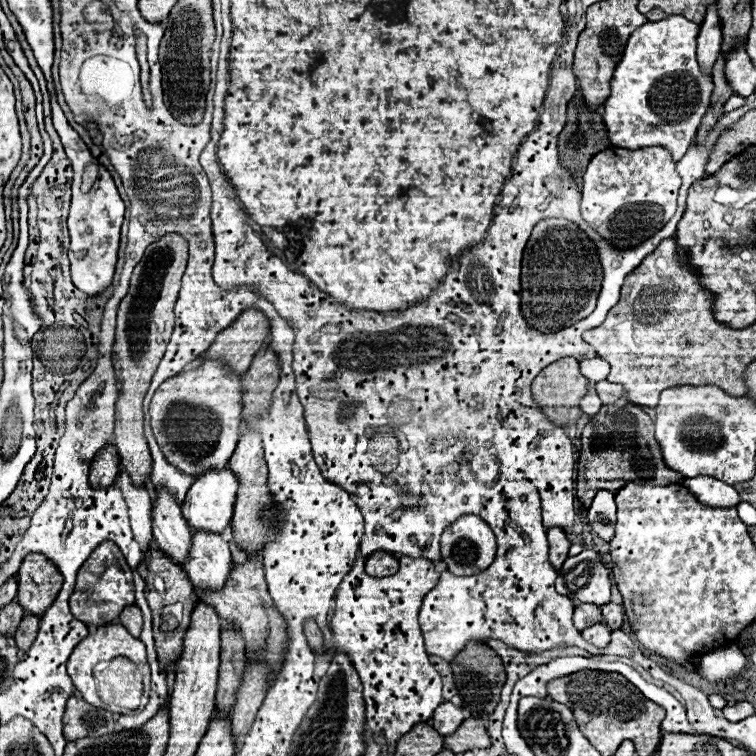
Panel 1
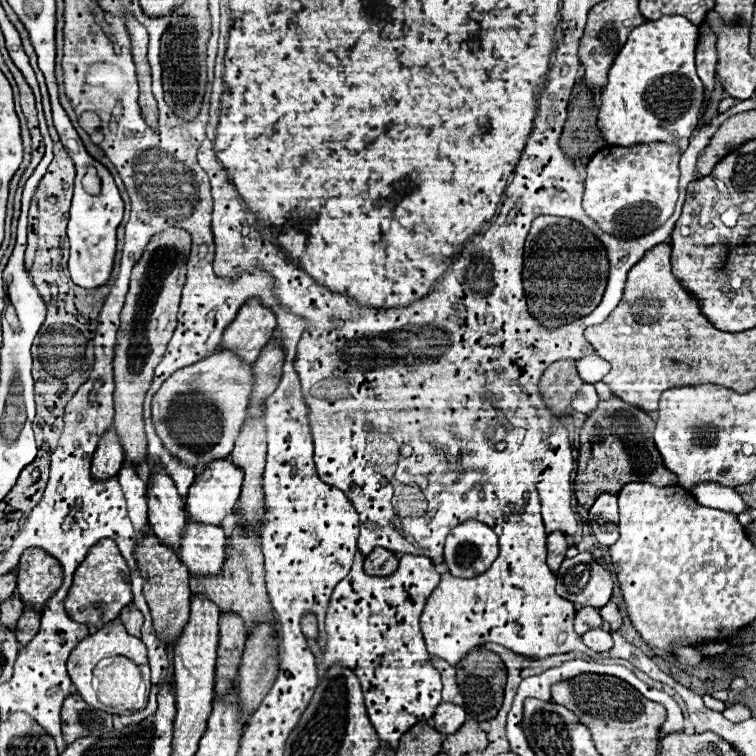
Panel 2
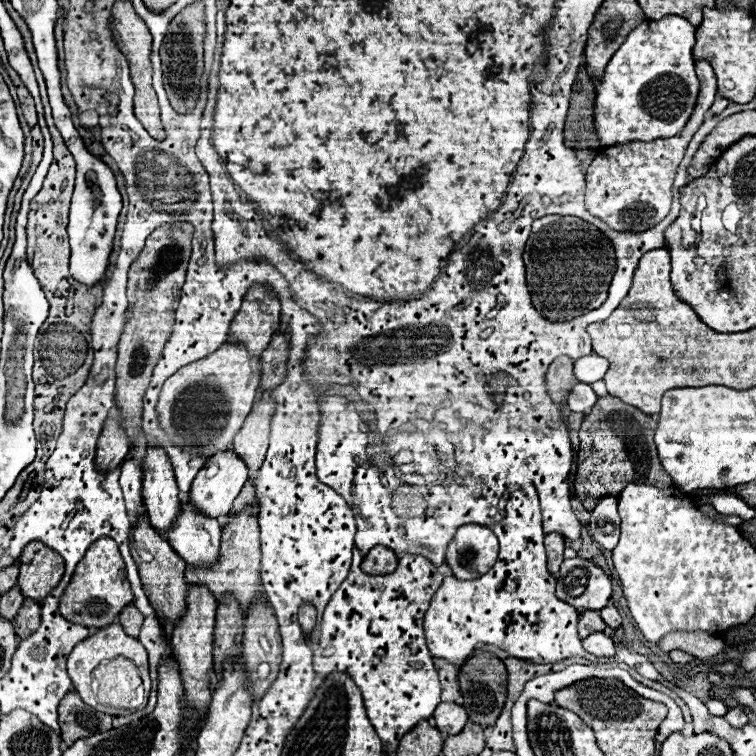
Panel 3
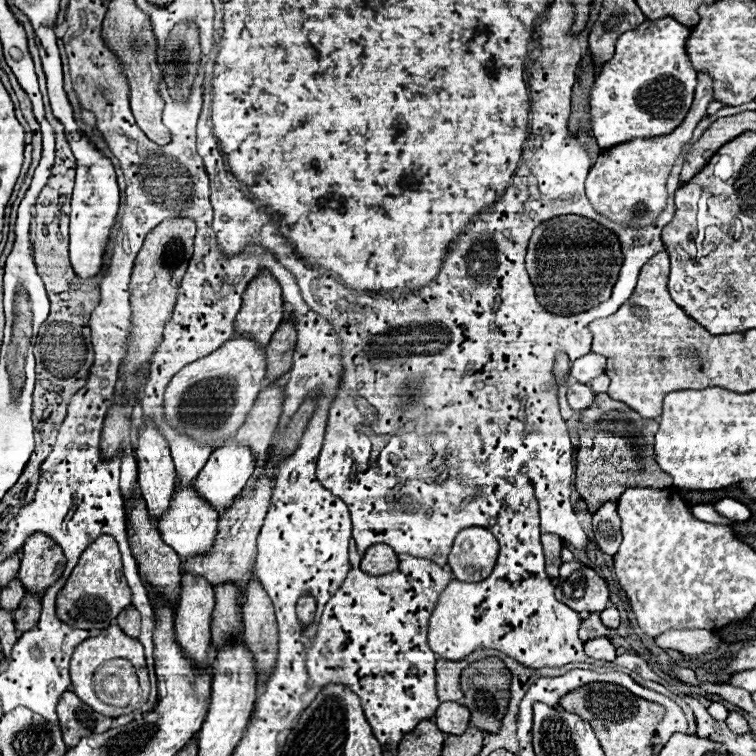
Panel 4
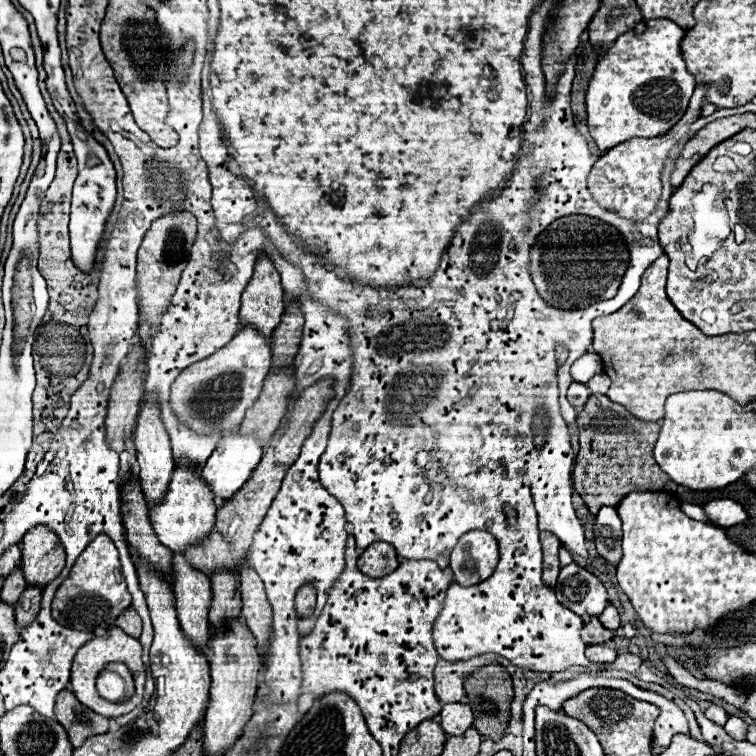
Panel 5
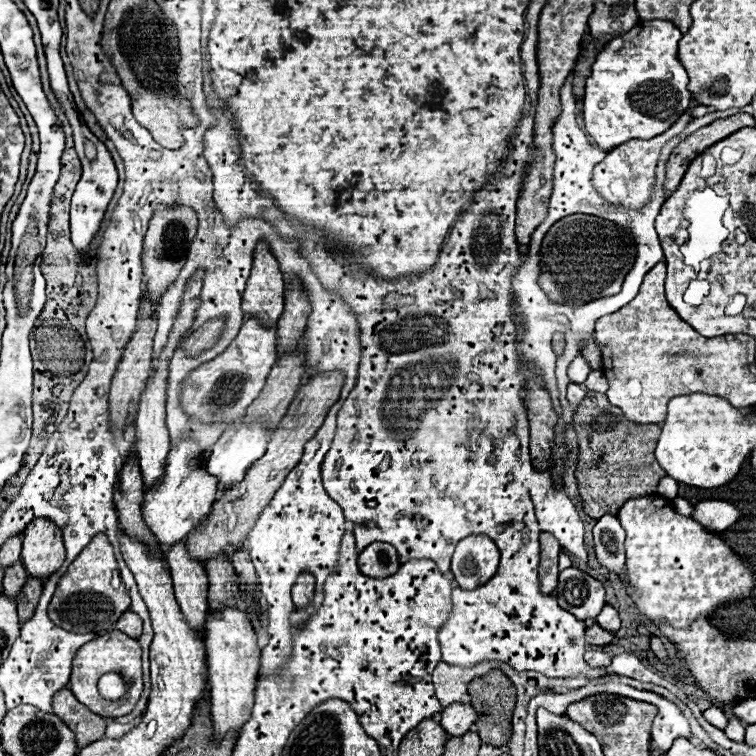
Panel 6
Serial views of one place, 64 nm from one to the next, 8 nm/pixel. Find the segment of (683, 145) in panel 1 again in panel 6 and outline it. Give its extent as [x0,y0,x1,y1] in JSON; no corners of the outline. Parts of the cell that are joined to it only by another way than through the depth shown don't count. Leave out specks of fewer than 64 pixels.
[584,20,692,150]

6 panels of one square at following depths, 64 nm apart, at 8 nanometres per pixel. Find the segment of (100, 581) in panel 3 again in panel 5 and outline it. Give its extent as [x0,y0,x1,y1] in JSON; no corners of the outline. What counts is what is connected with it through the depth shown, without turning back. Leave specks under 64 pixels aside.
[52,534,132,632]

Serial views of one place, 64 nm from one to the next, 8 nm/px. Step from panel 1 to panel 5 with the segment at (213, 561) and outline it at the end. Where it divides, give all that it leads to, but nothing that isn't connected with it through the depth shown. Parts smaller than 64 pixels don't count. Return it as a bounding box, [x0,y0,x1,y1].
[150,464,216,552]

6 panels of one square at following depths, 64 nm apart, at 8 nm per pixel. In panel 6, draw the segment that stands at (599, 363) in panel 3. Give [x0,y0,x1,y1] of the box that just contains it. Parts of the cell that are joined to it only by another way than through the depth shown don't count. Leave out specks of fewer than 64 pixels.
[568,356,592,384]

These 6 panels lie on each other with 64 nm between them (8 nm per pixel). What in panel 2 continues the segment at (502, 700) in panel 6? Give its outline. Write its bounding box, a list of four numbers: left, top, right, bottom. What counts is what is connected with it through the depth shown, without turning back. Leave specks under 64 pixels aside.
[456,648,506,722]

